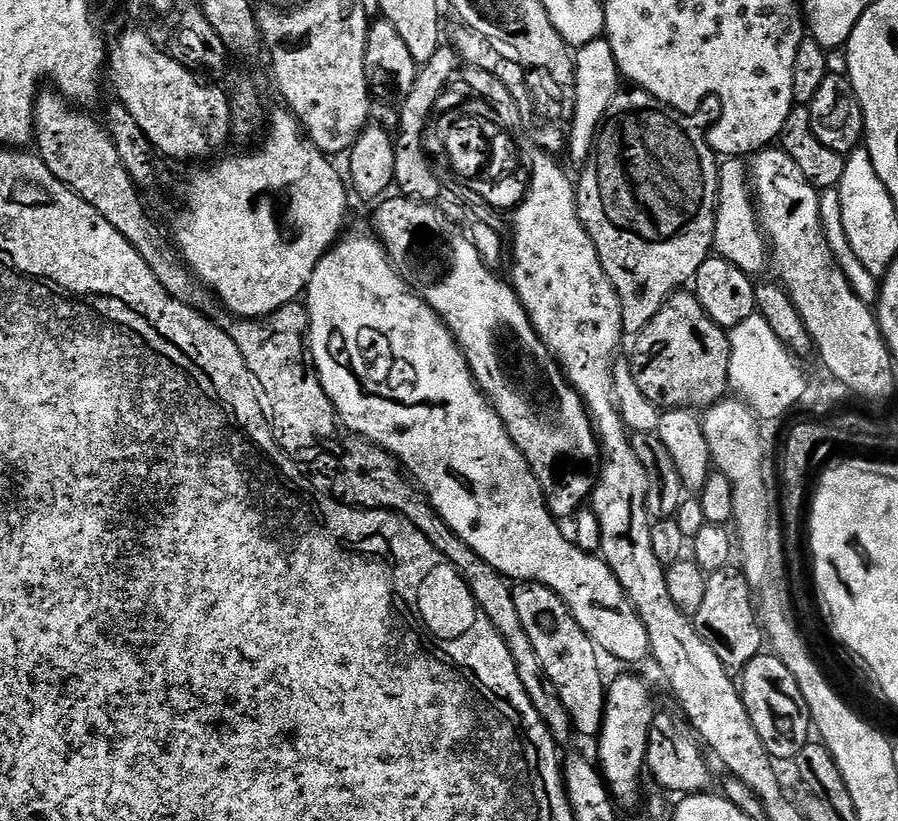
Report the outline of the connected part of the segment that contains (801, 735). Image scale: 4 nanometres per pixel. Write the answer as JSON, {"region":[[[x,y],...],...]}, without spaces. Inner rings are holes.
{"region":[[[761,654],[743,668],[742,676],[744,705],[750,714],[750,722],[754,722],[754,730],[758,730],[758,738],[762,738],[762,746],[766,746],[773,761],[795,761],[797,754],[810,743],[808,730],[810,732],[813,723],[794,674],[786,670],[779,656]]]}

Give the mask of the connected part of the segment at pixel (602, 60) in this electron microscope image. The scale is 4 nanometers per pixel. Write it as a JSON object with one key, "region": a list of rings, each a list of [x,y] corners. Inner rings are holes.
{"region":[[[599,38],[592,42],[587,42],[580,48],[575,49],[574,59],[574,118],[570,121],[567,129],[567,155],[572,155],[572,160],[576,166],[583,166],[588,161],[588,156],[592,152],[592,144],[596,140],[596,132],[604,120],[606,110],[610,106],[616,93],[621,91],[622,77],[620,67],[614,58],[614,50],[610,46],[607,38]]]}

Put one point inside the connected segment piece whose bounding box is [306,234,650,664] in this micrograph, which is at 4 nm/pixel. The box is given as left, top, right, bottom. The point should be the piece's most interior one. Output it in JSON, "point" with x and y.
{"point":[395,375]}

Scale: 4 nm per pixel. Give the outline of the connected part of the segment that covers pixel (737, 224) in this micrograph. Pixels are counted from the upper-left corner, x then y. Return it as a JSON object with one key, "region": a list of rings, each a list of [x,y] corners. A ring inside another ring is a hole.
{"region":[[[728,158],[721,163],[713,249],[719,259],[738,266],[751,276],[759,275],[757,273],[766,264],[768,248],[756,215],[748,168],[740,158]]]}

